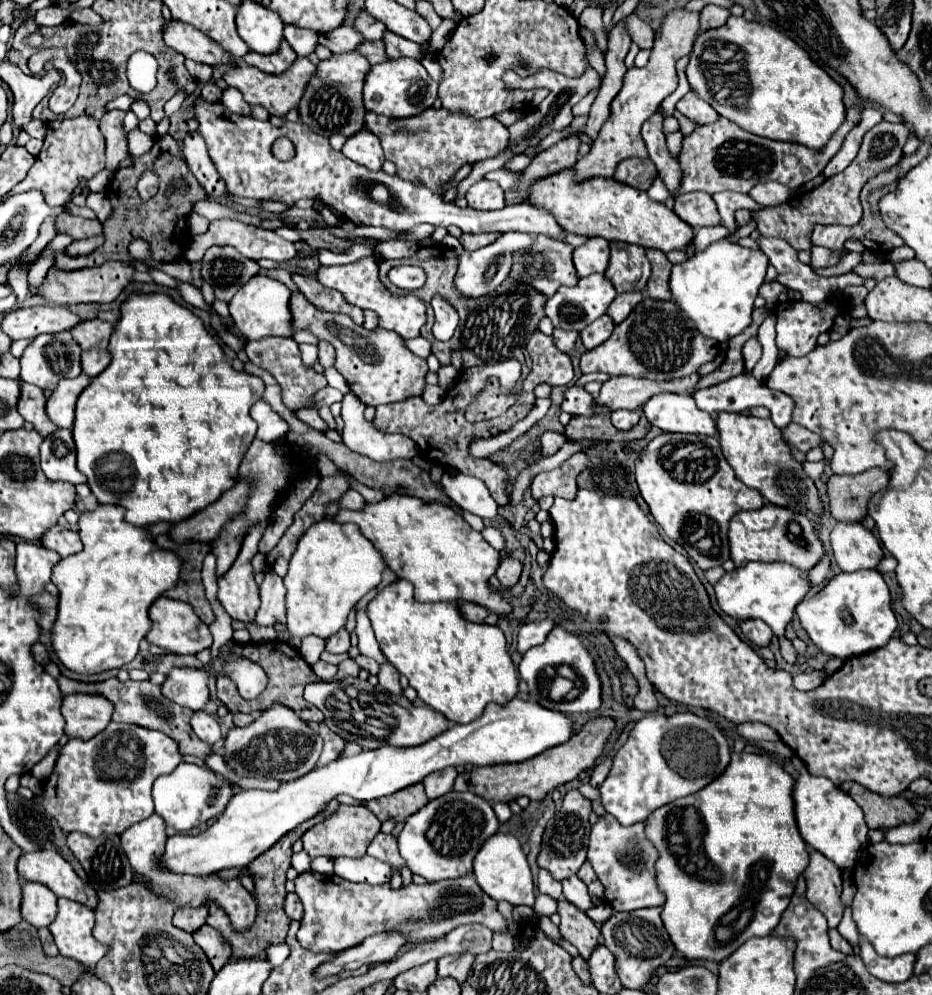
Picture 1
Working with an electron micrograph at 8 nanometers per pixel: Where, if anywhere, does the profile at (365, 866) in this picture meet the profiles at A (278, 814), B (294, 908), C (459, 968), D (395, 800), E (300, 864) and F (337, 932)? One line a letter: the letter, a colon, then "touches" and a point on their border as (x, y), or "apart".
A: apart
B: apart
C: apart
D: apart
E: apart
F: touches (358, 882)

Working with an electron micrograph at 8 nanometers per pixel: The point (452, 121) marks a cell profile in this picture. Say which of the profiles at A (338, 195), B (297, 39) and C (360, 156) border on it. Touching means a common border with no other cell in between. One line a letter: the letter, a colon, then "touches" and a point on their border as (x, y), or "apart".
A: touches (418, 186)
B: apart
C: touches (378, 138)

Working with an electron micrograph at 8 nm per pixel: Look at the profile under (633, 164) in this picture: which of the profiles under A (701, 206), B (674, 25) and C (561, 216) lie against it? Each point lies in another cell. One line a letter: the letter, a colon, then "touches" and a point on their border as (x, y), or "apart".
A: apart
B: touches (625, 158)
C: touches (627, 184)

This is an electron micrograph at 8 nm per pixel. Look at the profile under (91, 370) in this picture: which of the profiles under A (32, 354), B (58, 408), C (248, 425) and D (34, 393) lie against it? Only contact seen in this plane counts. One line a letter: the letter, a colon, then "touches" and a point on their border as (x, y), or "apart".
A: touches (79, 362)
B: touches (86, 375)
C: touches (106, 365)
D: apart

